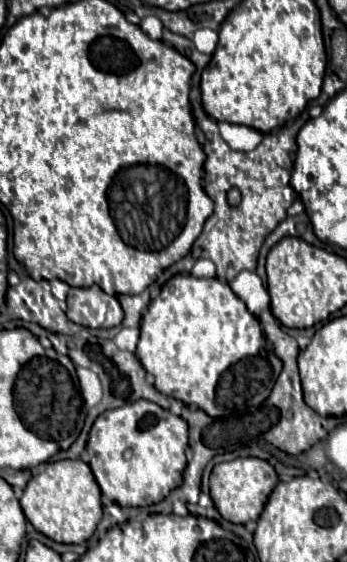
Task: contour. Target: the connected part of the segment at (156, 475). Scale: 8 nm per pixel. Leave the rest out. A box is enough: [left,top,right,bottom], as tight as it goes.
[87,399,187,507]

